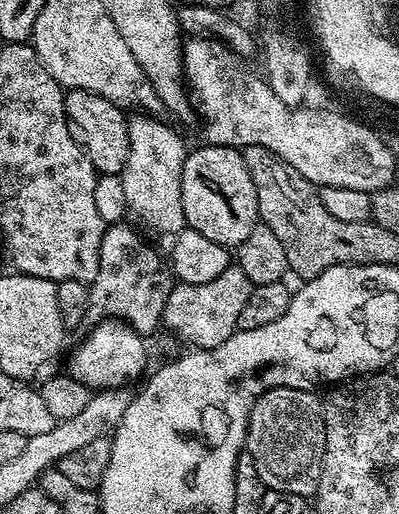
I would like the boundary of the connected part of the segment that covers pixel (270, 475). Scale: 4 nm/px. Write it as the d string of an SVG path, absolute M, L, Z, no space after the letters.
M283 385L279 389L266 389L257 399L249 415L245 451L253 455L253 467L257 467L257 475L261 475L268 489L293 491L293 495L314 498L317 483L321 483L321 463L325 459L323 402L317 394L309 389L290 389Z

